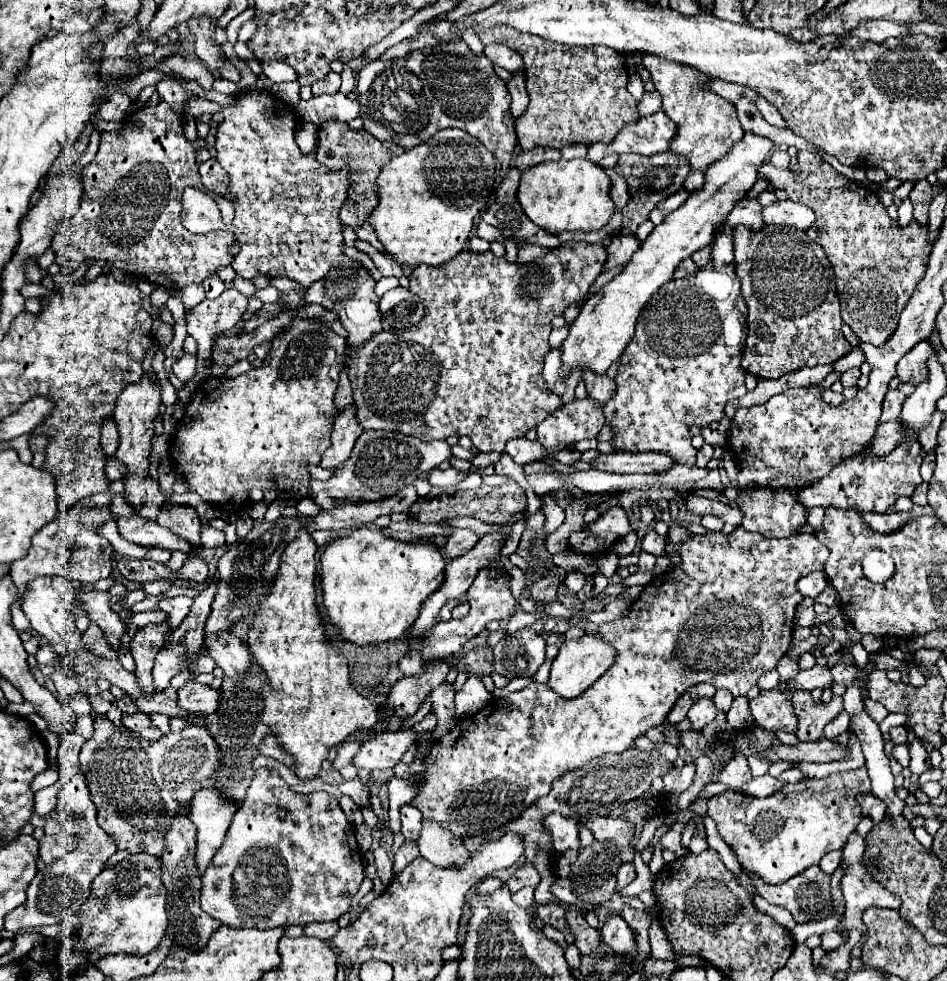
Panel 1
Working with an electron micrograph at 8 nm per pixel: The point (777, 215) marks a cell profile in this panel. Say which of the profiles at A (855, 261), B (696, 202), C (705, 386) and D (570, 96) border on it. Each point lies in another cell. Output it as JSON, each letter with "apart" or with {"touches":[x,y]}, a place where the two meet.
{"A":{"touches":[808,207]},"B":"apart","C":{"touches":[762,216]},"D":"apart"}

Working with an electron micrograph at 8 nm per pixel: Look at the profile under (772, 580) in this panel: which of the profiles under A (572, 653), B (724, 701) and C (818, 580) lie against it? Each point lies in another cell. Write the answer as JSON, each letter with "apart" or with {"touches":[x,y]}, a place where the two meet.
{"A":{"touches":[596,680]},"B":{"touches":[727,690]},"C":{"touches":[801,577]}}

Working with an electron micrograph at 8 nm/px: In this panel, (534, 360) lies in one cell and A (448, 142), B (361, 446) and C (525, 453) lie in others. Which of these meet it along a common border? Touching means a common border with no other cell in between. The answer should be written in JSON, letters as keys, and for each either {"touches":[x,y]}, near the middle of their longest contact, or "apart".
{"A":{"touches":[441,263]},"B":{"touches":[405,434]},"C":{"touches":[510,440]}}

